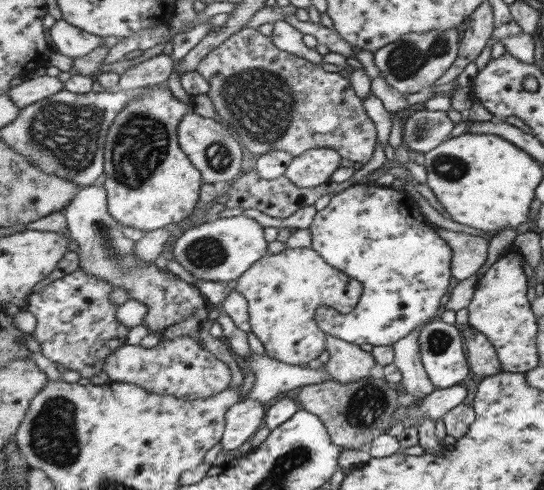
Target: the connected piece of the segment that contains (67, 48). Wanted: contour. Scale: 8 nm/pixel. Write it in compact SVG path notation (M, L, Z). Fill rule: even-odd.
M64 18L58 19L50 29L50 37L57 52L73 60L90 54L100 45L112 48L119 41L118 37L98 37L72 25Z

